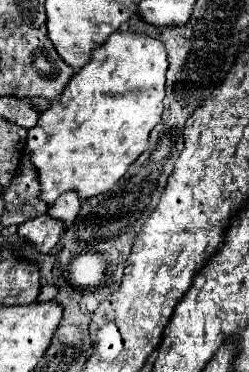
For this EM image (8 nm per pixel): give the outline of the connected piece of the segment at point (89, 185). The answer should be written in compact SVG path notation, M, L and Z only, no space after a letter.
M117 31L109 37L109 41L105 41L105 45L93 49L93 57L81 67L79 73L71 77L55 105L51 105L49 111L41 113L37 125L29 129L27 153L31 165L39 173L41 201L53 205L53 201L65 191L77 191L79 199L85 201L113 189L113 185L125 175L129 165L149 147L149 133L159 123L163 113L165 71L165 47L161 41L151 37Z

